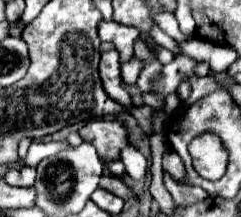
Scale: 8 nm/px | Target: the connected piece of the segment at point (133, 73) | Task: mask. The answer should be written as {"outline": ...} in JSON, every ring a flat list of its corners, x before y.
{"outline":[[131,56,127,62,121,64,121,78,123,78,123,82,129,84,129,86,135,84,137,78,139,78,139,72,143,68,145,68,145,62,139,60,139,58,135,58,135,56]]}

